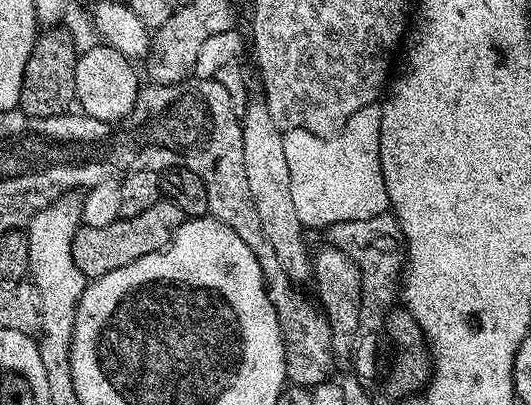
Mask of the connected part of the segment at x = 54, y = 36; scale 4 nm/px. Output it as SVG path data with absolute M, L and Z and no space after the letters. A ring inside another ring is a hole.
M64 27L45 28L37 36L30 59L26 63L18 108L28 117L56 117L60 113L69 112L76 100L74 71L78 48L76 49L76 41L72 38L71 31L60 28Z

